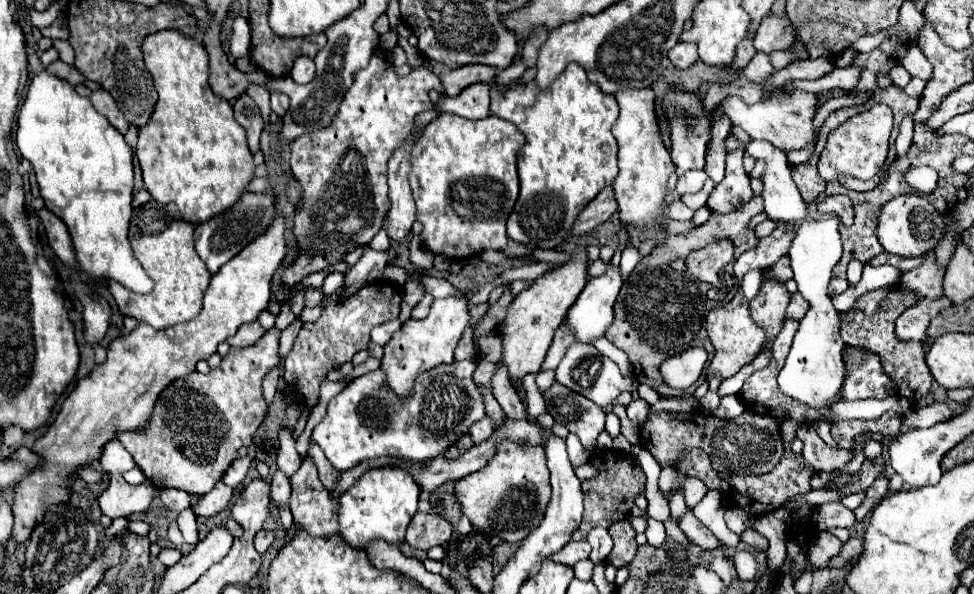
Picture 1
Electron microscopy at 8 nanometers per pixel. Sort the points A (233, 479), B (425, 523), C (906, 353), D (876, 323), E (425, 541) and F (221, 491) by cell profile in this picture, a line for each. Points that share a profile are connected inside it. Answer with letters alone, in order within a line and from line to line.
A
B E
C D
F

